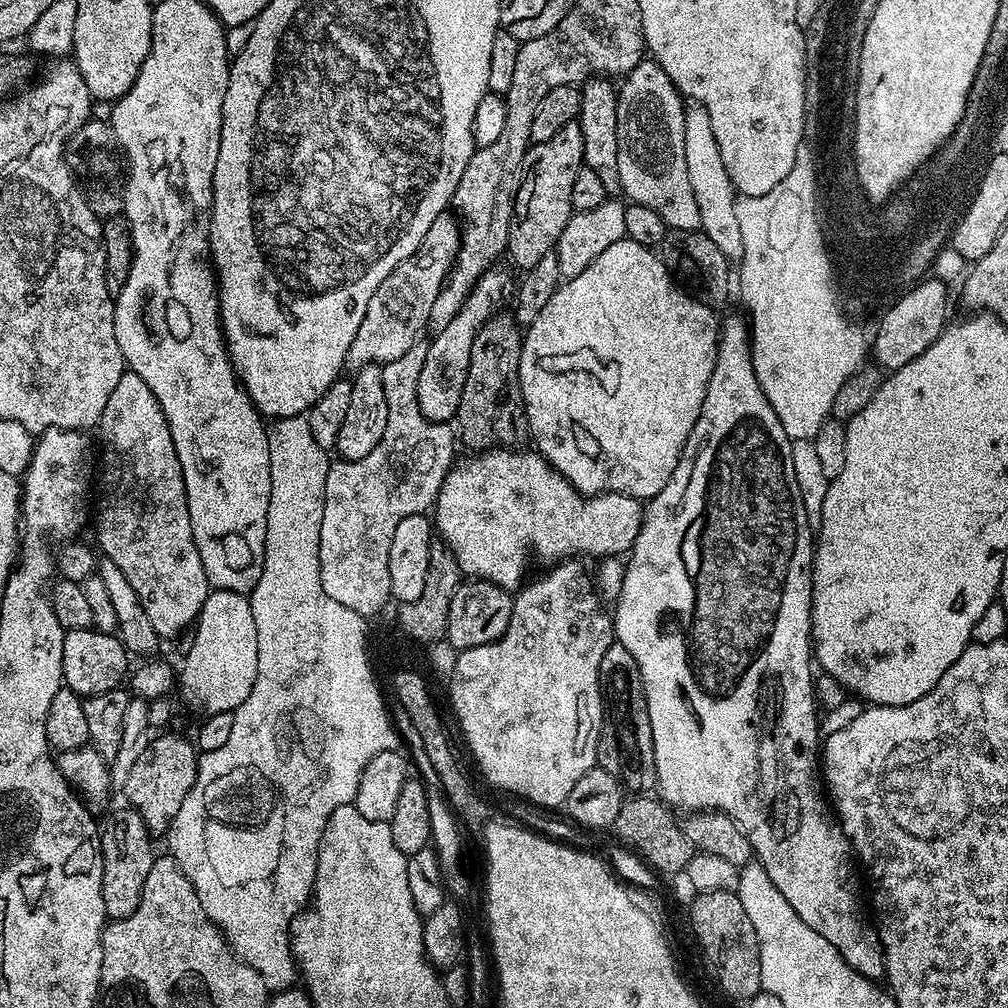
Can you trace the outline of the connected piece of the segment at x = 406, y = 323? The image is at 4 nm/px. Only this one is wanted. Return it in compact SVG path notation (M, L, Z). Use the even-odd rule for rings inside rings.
M445 210L441 216L434 218L416 253L403 260L384 279L382 286L374 290L374 298L370 298L366 306L362 326L358 326L358 334L354 334L354 342L350 342L346 361L349 369L355 370L367 364L389 364L421 343L420 335L428 328L430 306L434 306L434 298L438 298L447 284L459 249L460 224L451 211Z

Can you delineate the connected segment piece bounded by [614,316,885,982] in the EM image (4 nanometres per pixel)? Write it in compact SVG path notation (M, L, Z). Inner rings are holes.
M736 316L730 317L728 321L726 319L723 321L720 329L720 345L716 351L716 361L714 362L714 374L710 374L710 382L706 386L706 398L702 402L702 410L698 414L698 422L694 422L694 430L690 430L690 438L682 450L678 466L674 466L674 474L670 474L670 482L666 482L666 486L662 486L659 494L653 496L651 500L644 504L642 526L638 530L638 538L634 538L634 546L624 564L624 577L622 578L620 594L614 601L614 607L616 607L616 612L614 608L614 636L619 644L626 646L626 650L630 650L630 654L634 654L634 662L638 662L638 674L642 674L642 686L646 694L646 706L650 710L650 726L654 734L654 762L656 763L656 782L659 799L676 810L684 808L683 810L687 810L688 812L702 812L705 810L727 812L730 819L735 820L748 833L748 840L752 844L755 859L764 867L766 874L770 874L770 882L774 882L774 886L782 894L782 898L786 898L786 902L790 902L790 906L794 906L794 914L798 914L798 918L802 918L802 922L806 922L806 926L810 926L810 930L818 930L818 934L822 934L822 938L826 938L826 942L830 942L836 947L838 954L842 954L845 962L854 970L858 970L858 974L862 974L868 980L880 982L885 979L884 947L880 941L880 934L876 930L875 923L870 922L866 912L866 917L864 917L864 912L860 909L860 880L856 877L857 865L854 863L852 846L848 843L844 831L840 829L839 823L831 815L829 815L830 817L827 816L827 812L830 812L830 804L826 799L826 789L822 783L822 768L818 763L818 757L822 752L822 737L818 727L818 714L816 716L818 701L814 691L814 671L812 672L812 668L814 669L814 645L812 642L812 558L814 555L814 530L808 524L806 506L802 506L802 494L798 490L798 478L794 478L792 441L789 440L786 430L782 430L782 422L778 422L778 414L774 414L774 406L770 406L766 394L762 394L762 386L754 374L754 366L752 365L750 328L747 323L745 324Z

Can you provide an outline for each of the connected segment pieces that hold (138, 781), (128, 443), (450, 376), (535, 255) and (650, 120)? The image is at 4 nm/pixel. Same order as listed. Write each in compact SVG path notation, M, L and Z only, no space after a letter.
M167 732L151 737L146 750L139 754L137 762L131 767L122 789L122 795L128 799L125 801L136 809L153 834L167 833L168 825L174 822L174 814L178 814L182 802L186 802L186 794L190 794L196 781L198 749L195 743L189 737L187 740L184 736Z
M126 370L122 378L118 378L118 386L110 393L110 398L106 401L106 410L102 410L102 418L98 425L100 432L100 444L98 440L98 480L100 476L100 497L94 500L94 520L96 516L96 540L100 543L99 551L103 553L107 560L114 562L122 574L126 574L130 586L138 594L138 602L142 602L142 610L146 610L146 615L150 617L150 623L154 630L162 638L176 636L188 623L191 625L197 619L203 608L203 603L210 591L210 585L206 578L206 570L202 566L202 558L198 554L198 546L194 546L194 530L190 530L190 510L186 502L186 486L182 478L182 466L178 462L178 454L174 450L174 438L170 438L170 426L166 422L166 414L162 414L162 406L158 406L158 398L154 398L154 390L138 378L131 370Z
M500 266L489 268L472 287L466 302L462 304L462 310L458 310L458 314L450 318L450 326L435 333L431 337L432 341L427 341L422 374L418 374L418 406L427 420L442 424L455 417L462 402L466 374L470 370L470 346L474 346L474 338L481 326L497 311L496 304L503 302L507 288L508 276Z
M579 123L562 126L554 138L529 147L524 156L524 170L516 191L516 204L512 208L512 225L508 235L507 255L512 255L520 270L538 266L546 254L554 251L566 222L573 214L570 190L574 190L574 177L584 163L582 130Z
M651 58L641 60L634 70L623 77L616 98L618 114L618 178L623 195L633 204L650 206L658 218L662 218L669 229L697 230L698 202L694 202L694 190L690 190L690 178L686 175L686 142L684 141L684 110L686 104L680 91L662 70L662 66Z

